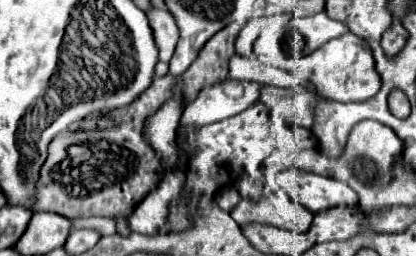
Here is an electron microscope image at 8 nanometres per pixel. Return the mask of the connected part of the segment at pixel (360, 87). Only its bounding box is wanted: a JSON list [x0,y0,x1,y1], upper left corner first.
[288,34,380,102]

